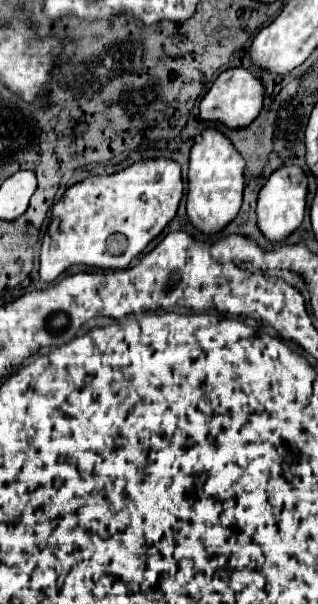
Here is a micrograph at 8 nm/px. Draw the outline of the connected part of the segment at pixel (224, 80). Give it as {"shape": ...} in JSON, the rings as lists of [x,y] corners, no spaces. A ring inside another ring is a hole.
{"shape":[[[229,68],[217,76],[213,86],[207,90],[199,104],[199,120],[201,122],[221,122],[231,130],[247,128],[263,108],[263,84],[253,74],[253,70],[245,68]]]}

